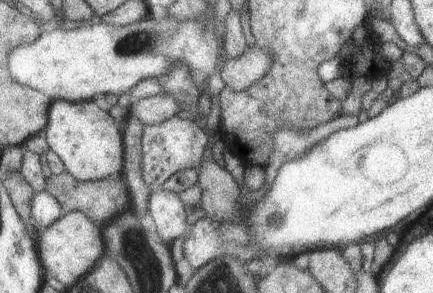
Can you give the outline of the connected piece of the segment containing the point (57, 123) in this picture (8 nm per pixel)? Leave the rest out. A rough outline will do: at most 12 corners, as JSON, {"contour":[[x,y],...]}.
{"contour":[[93,99],[53,101],[47,139],[81,183],[117,173],[121,133]]}

